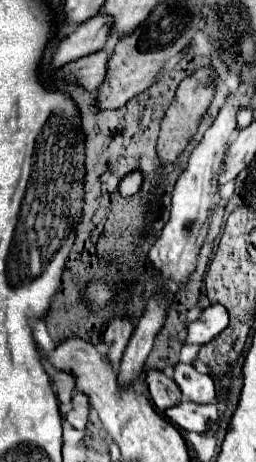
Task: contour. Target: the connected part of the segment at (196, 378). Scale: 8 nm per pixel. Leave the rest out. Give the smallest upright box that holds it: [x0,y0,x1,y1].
[174,362,216,404]

